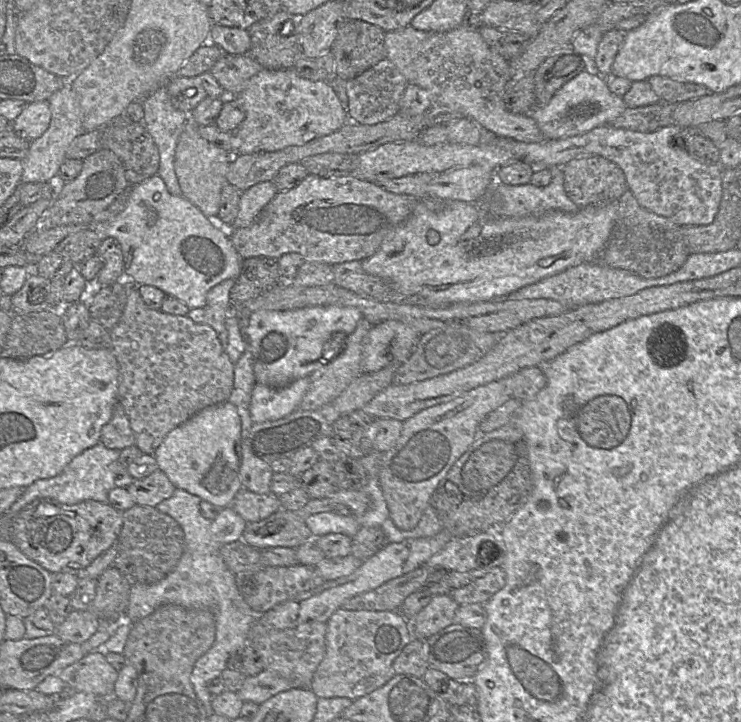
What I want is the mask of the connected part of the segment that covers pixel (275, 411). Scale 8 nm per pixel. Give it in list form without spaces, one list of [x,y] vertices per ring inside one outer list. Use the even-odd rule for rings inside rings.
[[[310,376],[275,388],[256,383],[253,387],[250,414],[254,423],[283,418],[299,408],[310,386]]]

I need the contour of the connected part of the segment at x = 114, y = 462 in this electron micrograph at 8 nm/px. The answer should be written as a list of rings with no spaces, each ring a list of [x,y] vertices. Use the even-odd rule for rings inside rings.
[[[100,441],[75,456],[60,474],[51,478],[38,479],[24,488],[21,496],[8,509],[9,514],[17,514],[37,498],[52,498],[63,504],[76,504],[85,500],[108,502],[108,493],[115,487],[115,475],[122,466],[118,461],[119,456],[119,449],[109,449]]]

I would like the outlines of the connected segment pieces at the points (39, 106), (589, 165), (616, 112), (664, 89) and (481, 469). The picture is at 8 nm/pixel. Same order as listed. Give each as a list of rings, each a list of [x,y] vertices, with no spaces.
[[[49,101],[31,102],[10,122],[10,128],[20,137],[33,141],[48,129],[51,121]]]
[[[599,155],[572,159],[562,167],[562,170],[566,194],[579,208],[617,202],[619,197],[628,190],[623,170],[616,163]]]
[[[586,70],[565,83],[542,107],[534,108],[531,115],[545,140],[558,140],[586,133],[595,127],[609,124],[627,108],[623,97],[613,94],[602,75],[593,75]]]
[[[651,76],[647,79],[653,91],[661,101],[677,103],[695,98],[700,98],[710,91],[699,84],[679,82],[668,77]]]
[[[514,423],[477,435],[432,495],[430,505],[436,510],[443,529],[453,538],[499,529],[532,492],[527,452],[524,434]]]

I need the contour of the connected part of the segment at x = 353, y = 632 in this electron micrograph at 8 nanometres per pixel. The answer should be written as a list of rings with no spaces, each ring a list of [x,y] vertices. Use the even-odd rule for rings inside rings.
[[[338,609],[327,621],[326,652],[310,689],[318,698],[357,700],[394,677],[393,662],[412,639],[411,625],[399,611]]]

